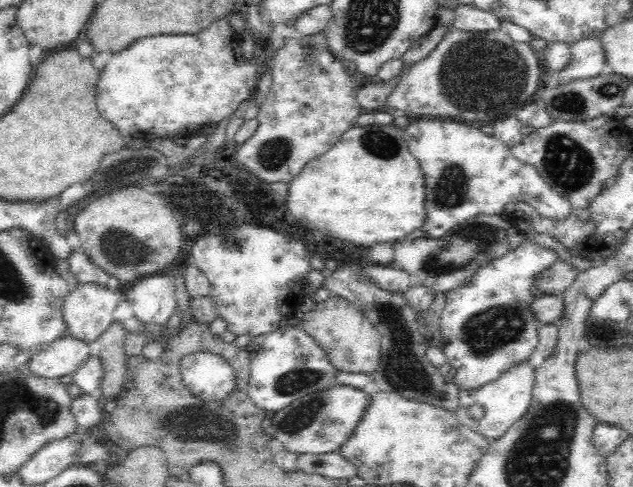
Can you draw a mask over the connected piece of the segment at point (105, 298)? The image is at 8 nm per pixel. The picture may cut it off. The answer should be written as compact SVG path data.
M78 284L62 305L68 335L87 344L98 341L114 322L112 313L120 301L123 301L122 290L113 293L100 285Z

